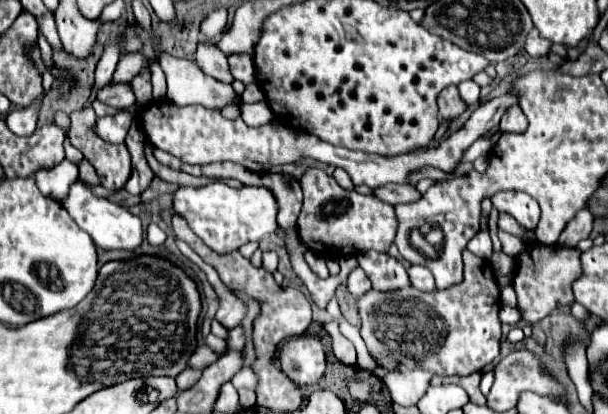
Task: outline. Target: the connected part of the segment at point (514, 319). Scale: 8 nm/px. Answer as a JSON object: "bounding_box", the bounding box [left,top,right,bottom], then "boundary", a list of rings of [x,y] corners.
{"bounding_box":[500,307,520,325],"boundary":[[[500,307],[500,321],[508,323],[508,325],[520,325],[520,311],[514,307]]]}

